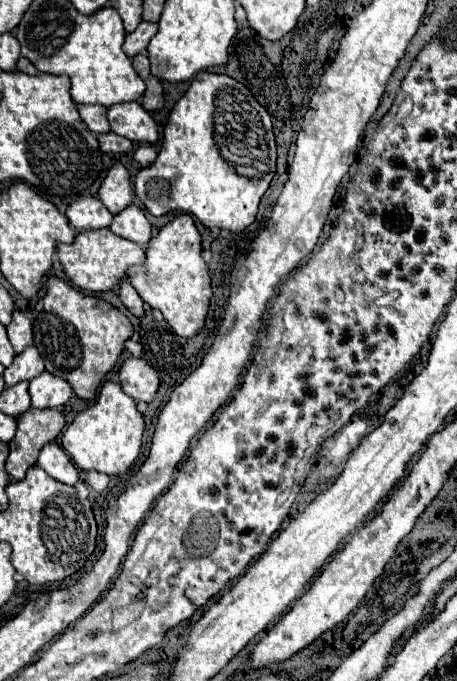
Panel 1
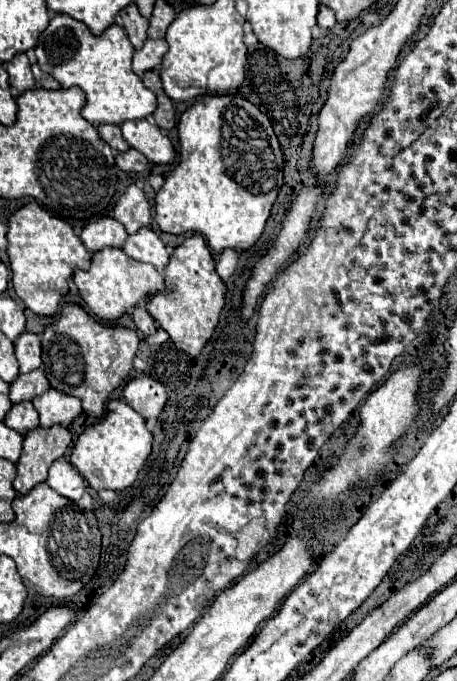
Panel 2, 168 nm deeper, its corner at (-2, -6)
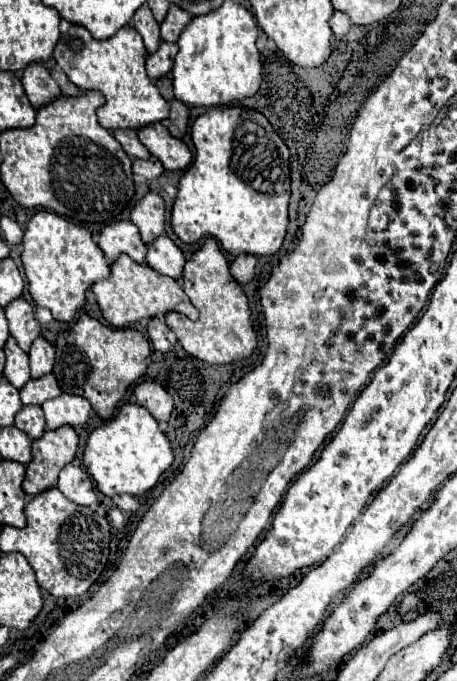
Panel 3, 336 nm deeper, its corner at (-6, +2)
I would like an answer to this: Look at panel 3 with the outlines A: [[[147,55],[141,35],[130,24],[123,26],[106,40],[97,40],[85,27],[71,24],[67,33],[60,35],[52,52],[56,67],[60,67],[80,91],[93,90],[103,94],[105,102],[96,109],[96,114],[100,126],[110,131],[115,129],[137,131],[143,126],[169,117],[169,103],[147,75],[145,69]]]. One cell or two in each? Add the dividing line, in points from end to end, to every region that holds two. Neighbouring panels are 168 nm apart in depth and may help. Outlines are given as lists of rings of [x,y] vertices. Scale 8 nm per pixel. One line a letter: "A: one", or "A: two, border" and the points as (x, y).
A: one

